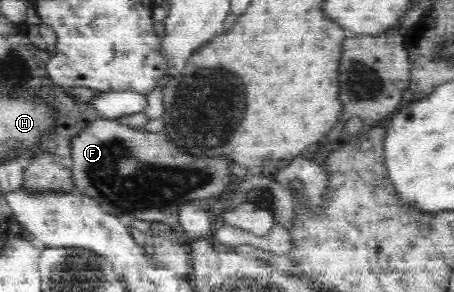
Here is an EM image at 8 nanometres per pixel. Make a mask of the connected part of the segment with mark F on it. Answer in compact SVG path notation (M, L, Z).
M98 119L75 138L71 139L72 168L71 176L75 183L75 190L82 191L82 195L91 197L100 204L108 213L120 215L130 213L136 209L166 209L170 203L176 207L182 201L196 201L206 199L213 195L218 198L218 193L230 184L230 171L228 171L228 157L196 157L192 153L184 152L178 144L172 143L160 133L142 133L138 129L120 124L117 120Z

